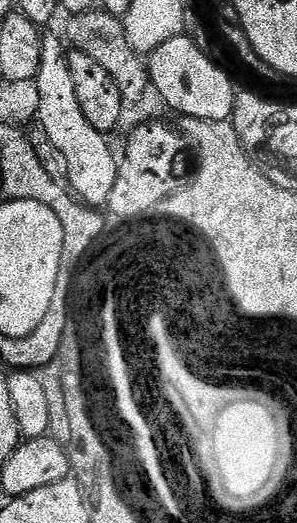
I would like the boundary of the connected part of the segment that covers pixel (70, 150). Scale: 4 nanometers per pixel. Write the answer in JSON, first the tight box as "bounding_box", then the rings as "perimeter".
{"bounding_box":[34,37,120,207],"perimeter":[[[45,37],[41,44],[41,66],[34,81],[38,88],[38,108],[35,117],[40,120],[39,129],[53,142],[66,160],[72,182],[79,193],[76,196],[86,206],[107,207],[110,192],[114,192],[114,180],[118,180],[120,164],[118,154],[108,147],[109,139],[98,132],[86,120],[74,92],[74,79],[70,77],[68,50],[56,38]]]}

